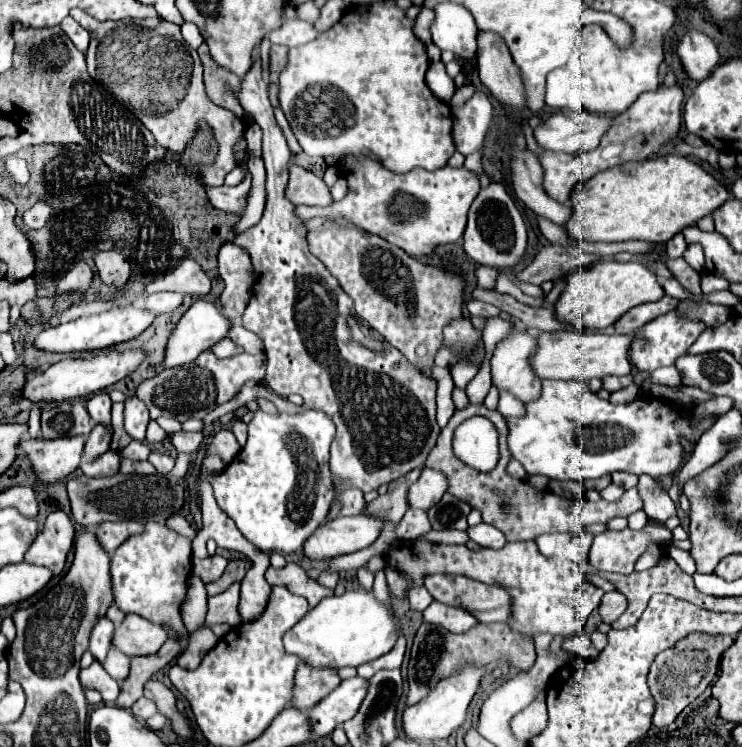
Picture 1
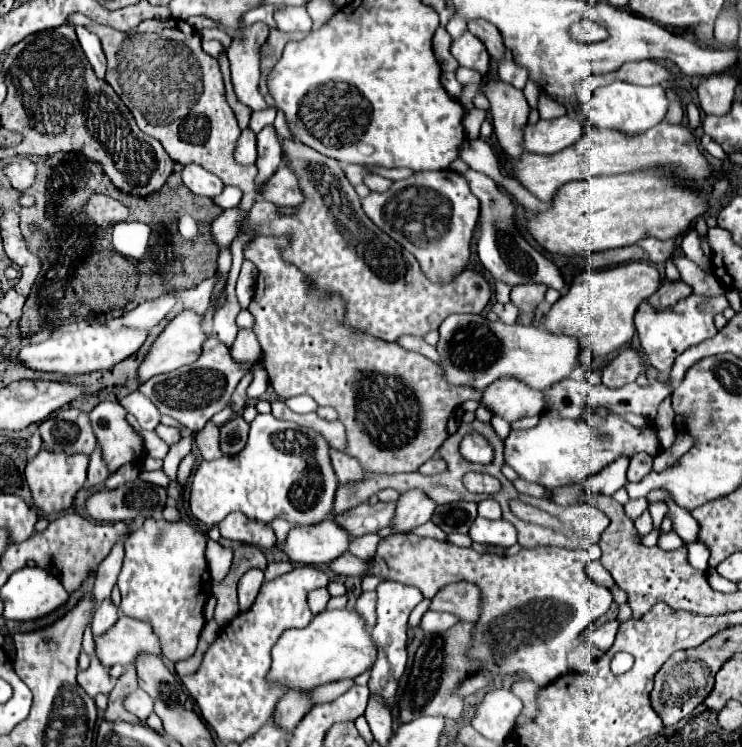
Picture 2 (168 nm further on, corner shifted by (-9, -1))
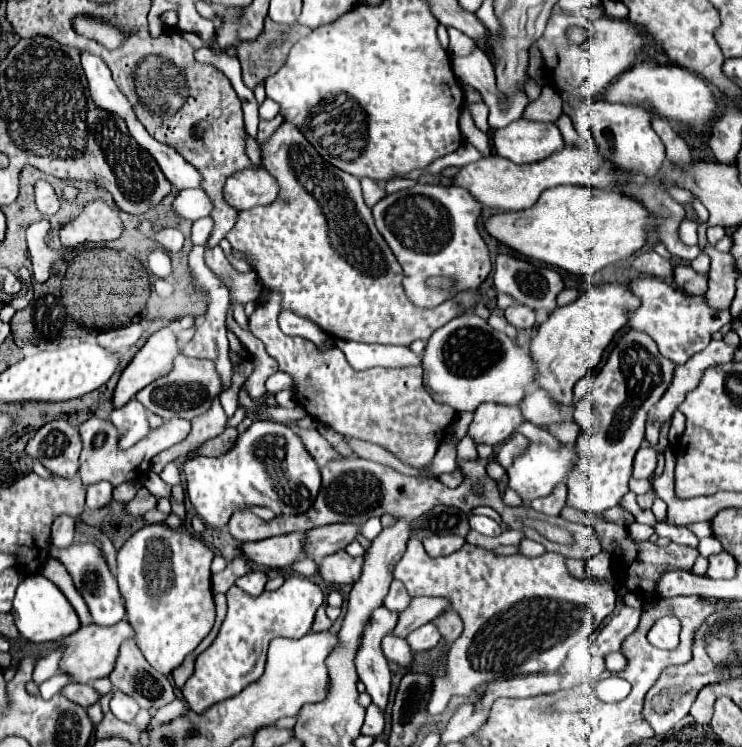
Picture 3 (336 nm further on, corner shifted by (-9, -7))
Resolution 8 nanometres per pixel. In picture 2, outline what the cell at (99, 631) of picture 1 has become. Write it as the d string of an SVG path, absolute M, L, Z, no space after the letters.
M104 599L92 617L92 633L106 633L106 629L110 629L118 617L118 607L110 599Z

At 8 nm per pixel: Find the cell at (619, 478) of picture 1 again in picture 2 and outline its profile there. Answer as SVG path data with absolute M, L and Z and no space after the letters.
M636 453L628 467L628 481L640 481L646 473L652 471L652 459L648 453Z

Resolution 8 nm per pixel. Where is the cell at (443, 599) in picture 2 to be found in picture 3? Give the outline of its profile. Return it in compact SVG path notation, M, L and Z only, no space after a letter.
M414 597L412 605L406 609L406 613L398 619L398 625L394 627L394 635L408 637L410 631L416 627L422 627L424 623L434 621L438 615L452 611L452 605L448 599L442 597Z

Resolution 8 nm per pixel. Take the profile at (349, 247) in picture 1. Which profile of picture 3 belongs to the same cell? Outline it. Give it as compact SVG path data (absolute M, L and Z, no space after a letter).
M282 123L278 127L278 131L270 137L270 141L266 141L266 145L262 147L262 165L270 171L270 175L274 175L278 179L278 185L280 185L280 195L274 203L270 205L262 205L262 207L252 207L252 209L246 209L246 211L240 211L238 215L238 221L234 225L234 229L230 229L226 233L226 239L230 241L232 249L246 255L250 259L250 263L254 265L254 271L258 273L258 277L262 279L262 283L266 287L272 287L272 289L278 289L282 293L282 307L284 309L290 309L302 317L310 317L316 325L320 325L330 337L338 337L338 339L350 339L350 341L360 341L360 343L394 343L394 345L410 345L412 341L416 339L430 339L430 335L446 325L450 319L458 317L458 315L464 315L468 313L470 309L474 309L478 303L482 303L482 293L478 289L468 289L464 293L458 293L456 299L450 299L434 309L420 309L420 307L414 307L414 303L410 303L410 299L406 299L406 293L404 293L404 287L402 287L402 279L404 279L404 271L402 271L402 265L398 263L398 259L394 259L394 253L390 251L388 243L382 239L382 235L378 233L376 225L374 225L374 219L372 219L372 211L366 207L364 199L362 199L362 193L360 193L360 181L358 177L350 175L350 173L344 173L336 167L332 167L330 163L326 163L318 153L316 149L304 139L304 135L290 123Z

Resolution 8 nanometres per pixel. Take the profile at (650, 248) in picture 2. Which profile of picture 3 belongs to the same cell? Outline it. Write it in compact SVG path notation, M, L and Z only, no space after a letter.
M686 221L682 223L678 235L680 235L680 241L686 243L686 245L696 245L698 237L696 237L696 229L698 229L698 223L696 221Z

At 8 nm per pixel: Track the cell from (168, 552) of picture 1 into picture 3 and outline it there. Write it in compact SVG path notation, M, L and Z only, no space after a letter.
M164 523L146 525L136 531L118 551L118 569L116 579L120 593L126 601L128 623L136 631L136 643L148 663L152 663L160 673L172 673L188 653L192 653L198 643L210 633L214 625L214 601L212 601L212 583L210 583L210 563L214 551L204 545L200 539L180 531L170 529Z

